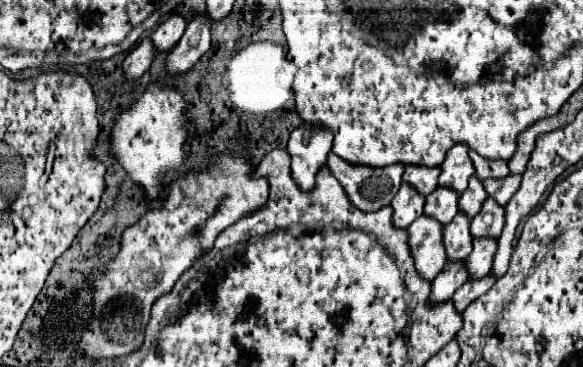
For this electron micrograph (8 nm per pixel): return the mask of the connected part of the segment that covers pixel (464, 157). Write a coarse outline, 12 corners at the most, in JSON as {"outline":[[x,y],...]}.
{"outline":[[458,142],[442,162],[438,184],[464,192],[474,174],[468,146]]}

